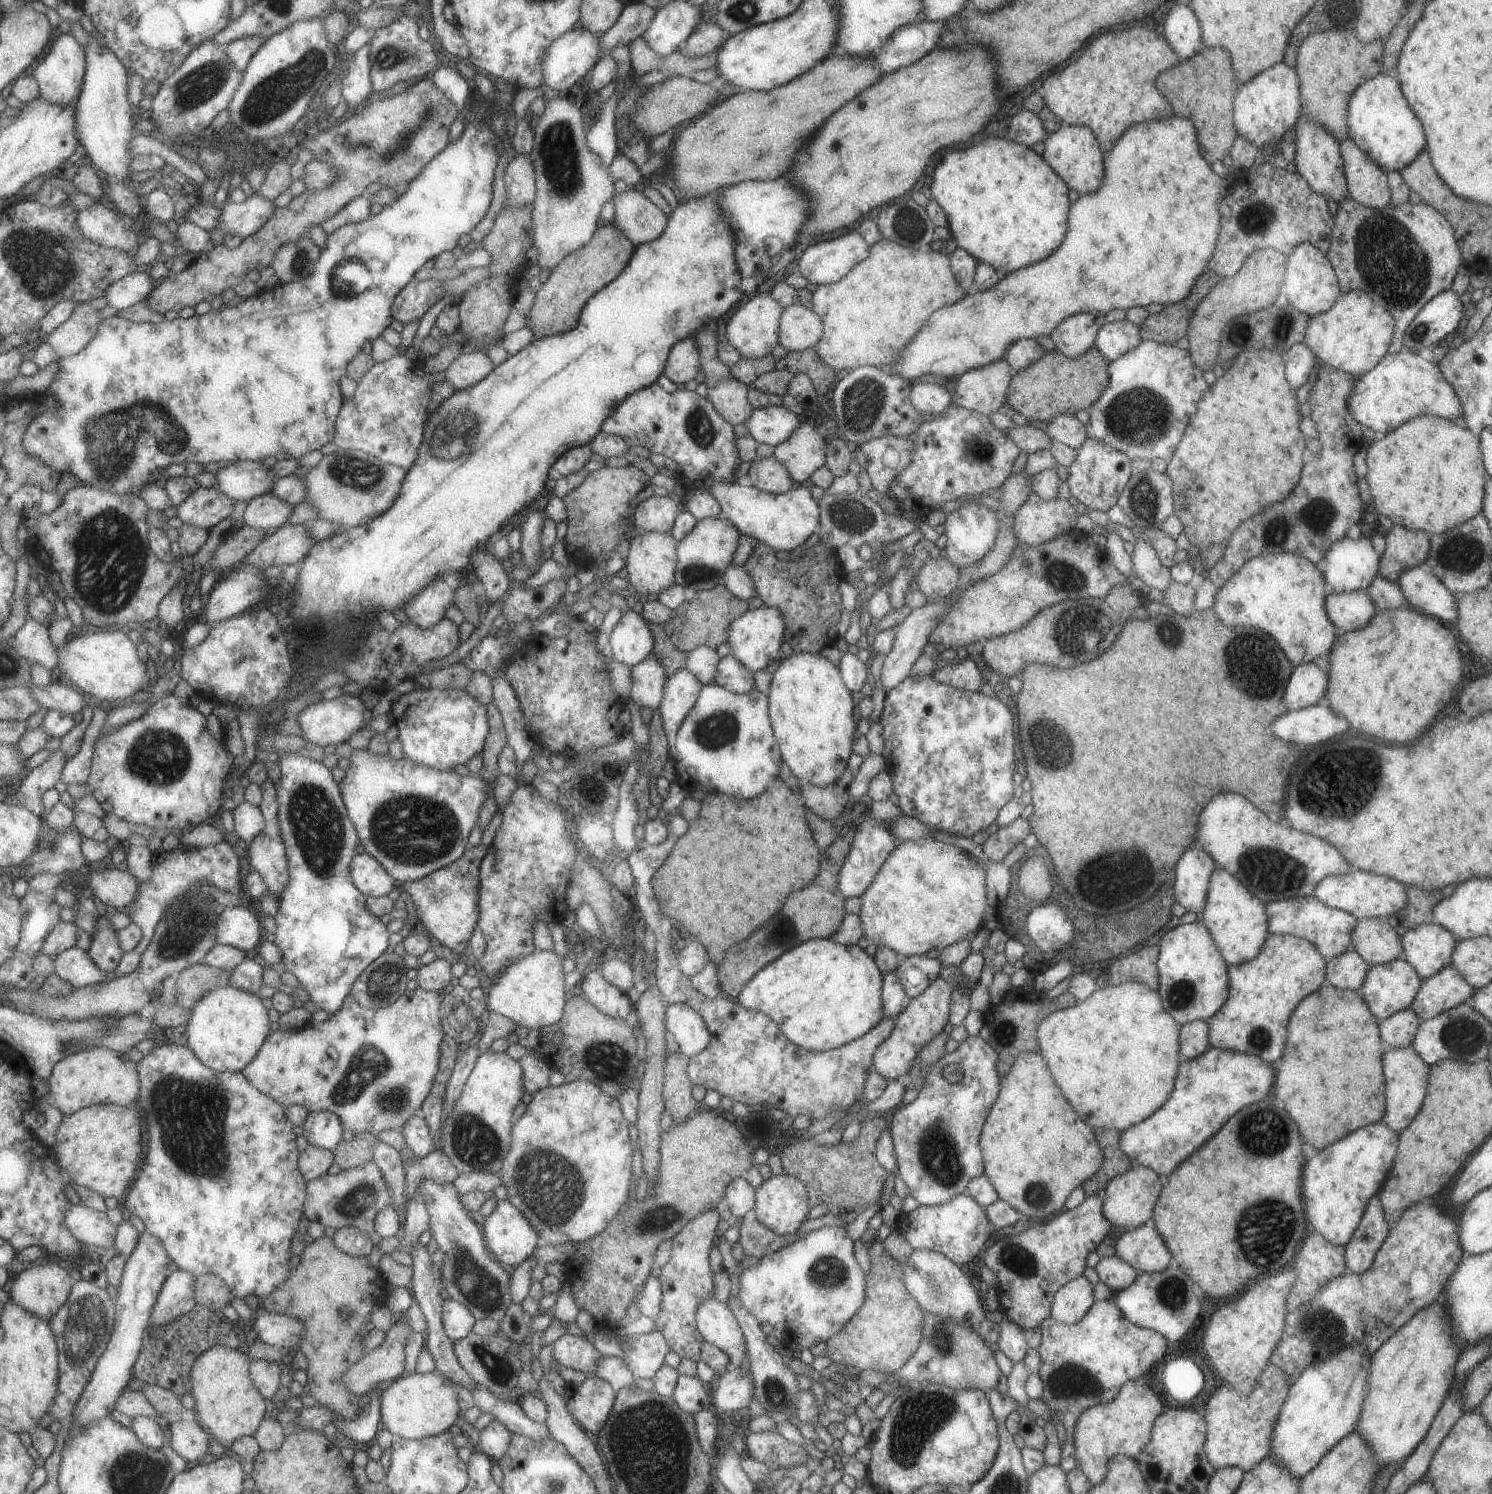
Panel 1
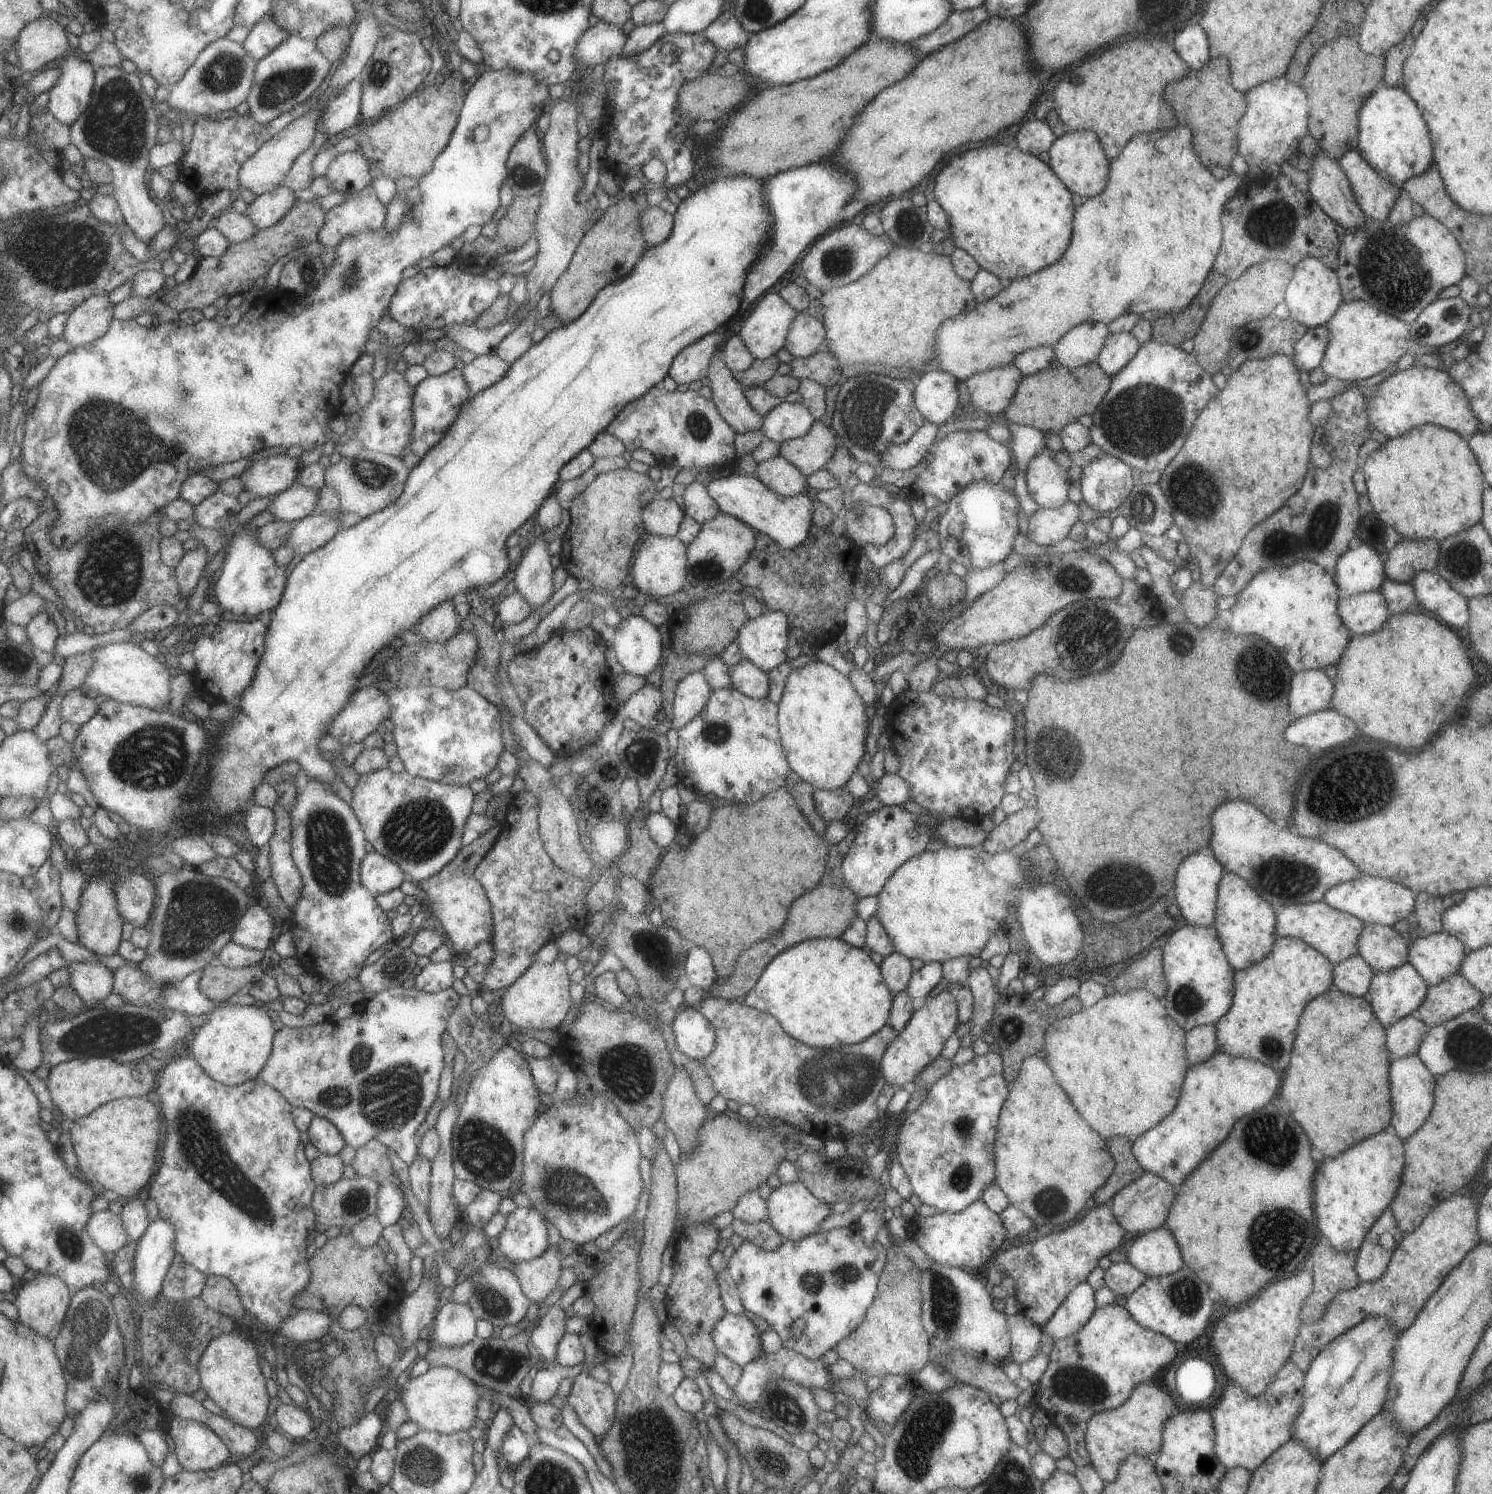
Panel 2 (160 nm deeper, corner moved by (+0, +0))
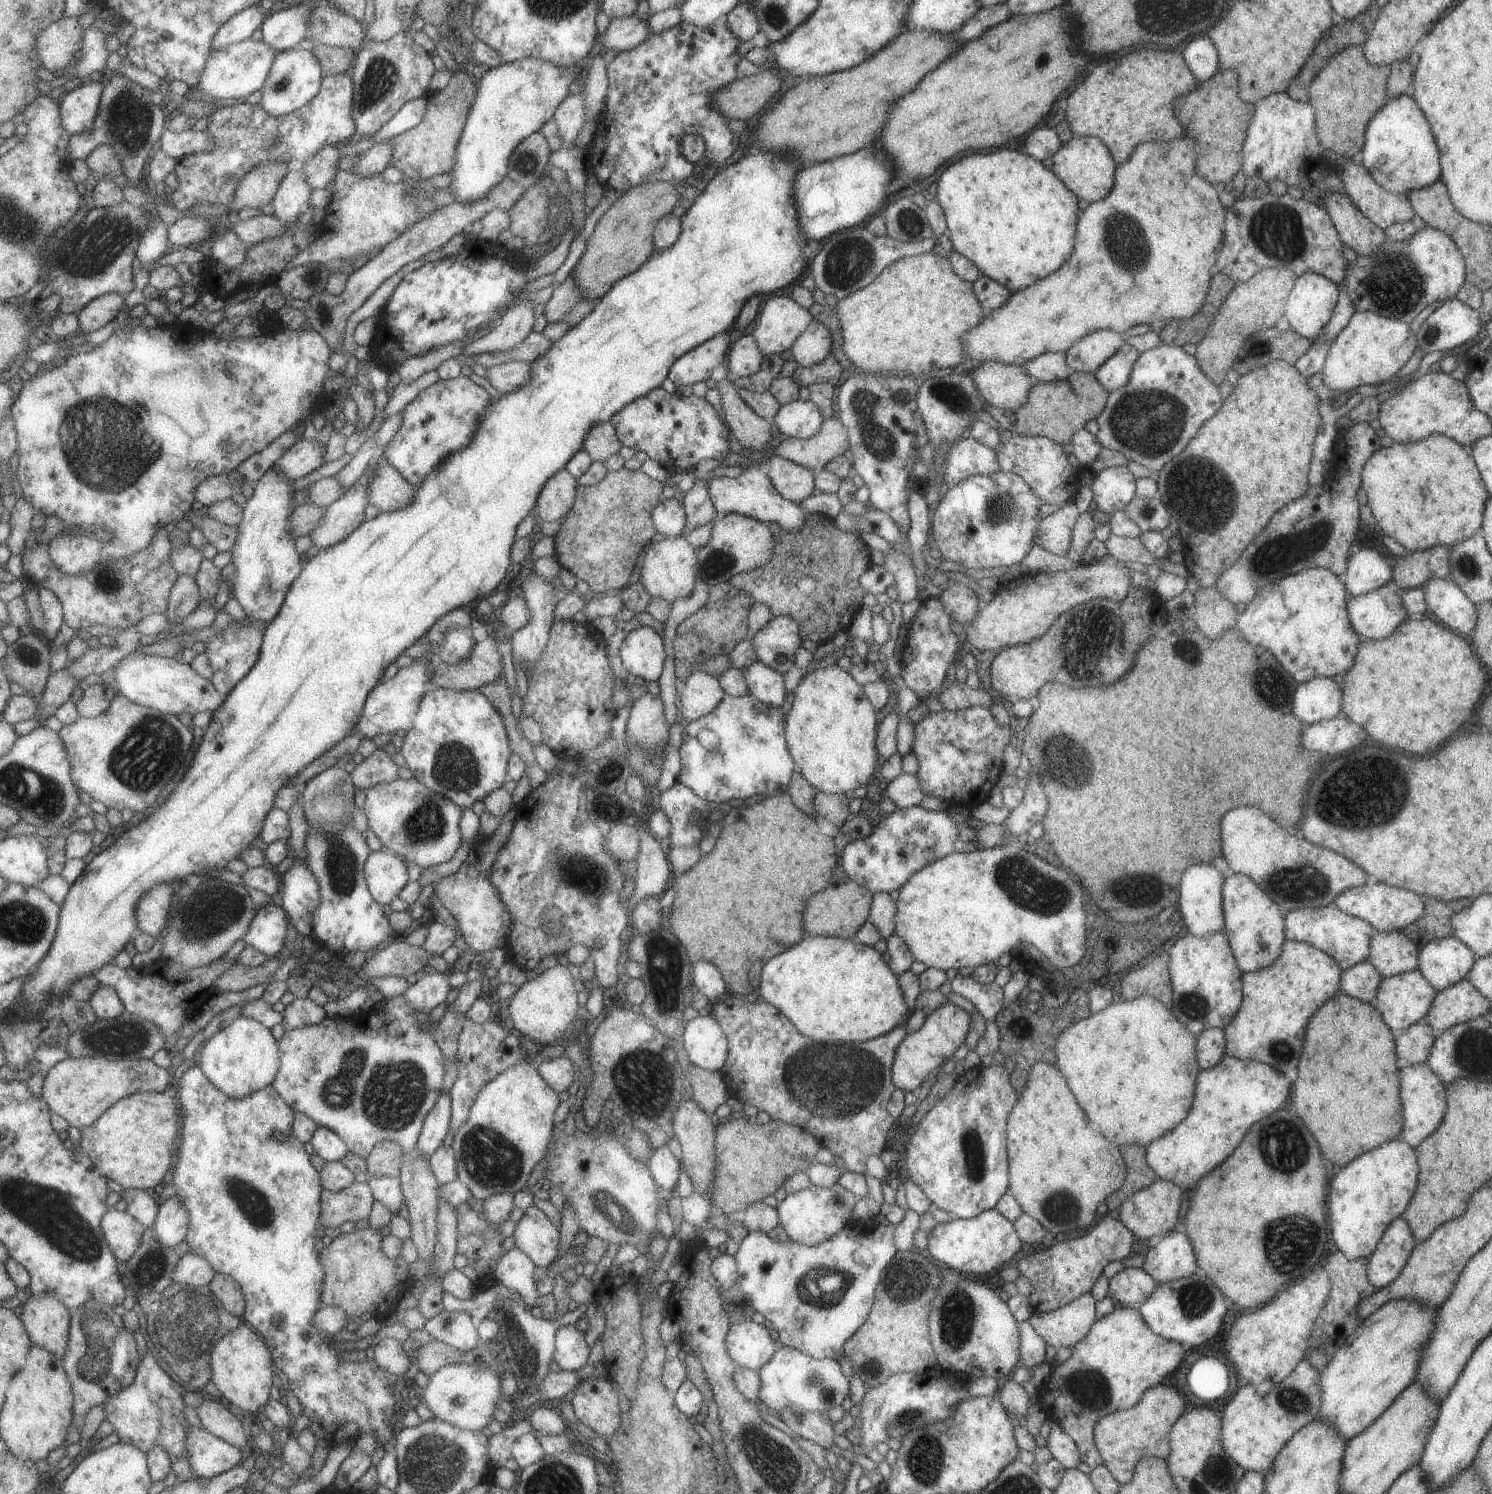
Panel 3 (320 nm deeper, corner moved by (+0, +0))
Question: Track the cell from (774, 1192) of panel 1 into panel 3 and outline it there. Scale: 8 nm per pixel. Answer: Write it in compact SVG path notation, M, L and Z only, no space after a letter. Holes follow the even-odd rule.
M838 1183L828 1188L810 1185L798 1192L786 1194L785 1198L777 1204L777 1218L789 1240L804 1246L814 1246L829 1240L843 1226L854 1224L850 1216L856 1201L857 1197Z

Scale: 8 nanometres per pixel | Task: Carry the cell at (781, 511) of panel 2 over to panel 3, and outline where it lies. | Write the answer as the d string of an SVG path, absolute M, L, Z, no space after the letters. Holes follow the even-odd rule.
M750 458L751 464L737 476L737 478L708 478L706 480L709 498L717 514L741 514L747 518L753 518L770 527L778 527L782 530L801 530L803 522L807 518L807 512L801 510L798 503L786 500L777 493L765 474L765 467L758 463L757 459Z

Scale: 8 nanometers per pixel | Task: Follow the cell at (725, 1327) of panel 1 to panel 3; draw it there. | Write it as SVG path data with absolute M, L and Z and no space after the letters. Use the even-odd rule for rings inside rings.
M751 1320L730 1324L724 1342L729 1358L736 1365L755 1371L771 1358L778 1347L777 1342L769 1337L769 1331Z

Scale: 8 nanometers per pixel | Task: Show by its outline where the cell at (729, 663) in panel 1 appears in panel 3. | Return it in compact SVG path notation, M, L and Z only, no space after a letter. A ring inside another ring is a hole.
M759 661L740 669L748 694L758 702L780 708L785 696L783 676Z

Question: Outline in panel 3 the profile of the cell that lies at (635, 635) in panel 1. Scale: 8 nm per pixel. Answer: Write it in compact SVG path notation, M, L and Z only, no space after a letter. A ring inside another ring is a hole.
M648 626L625 632L619 648L619 658L630 679L643 685L657 681L665 658L662 637Z

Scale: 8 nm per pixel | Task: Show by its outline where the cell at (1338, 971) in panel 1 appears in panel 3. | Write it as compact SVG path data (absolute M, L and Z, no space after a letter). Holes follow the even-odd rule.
M1368 961L1357 962L1339 974L1341 993L1372 1004L1381 978Z

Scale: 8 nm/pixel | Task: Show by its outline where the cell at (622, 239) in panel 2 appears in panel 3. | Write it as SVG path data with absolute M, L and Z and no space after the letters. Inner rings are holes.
M652 181L626 190L597 220L593 232L586 239L585 250L571 270L571 280L581 292L581 298L603 297L617 280L639 269L654 252L653 228L659 218L670 214L678 204L683 184Z

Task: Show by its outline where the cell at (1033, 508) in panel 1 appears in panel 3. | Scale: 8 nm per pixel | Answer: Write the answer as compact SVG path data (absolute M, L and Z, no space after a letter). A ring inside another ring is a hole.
M1070 500L1049 516L1039 518L1035 538L1039 539L1040 547L1053 555L1068 553L1071 530L1078 517L1079 512Z

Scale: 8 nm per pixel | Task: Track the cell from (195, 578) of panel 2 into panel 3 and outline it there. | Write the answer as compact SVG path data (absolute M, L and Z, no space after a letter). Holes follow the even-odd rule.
M181 575L170 597L170 606L166 613L168 620L175 625L181 624L197 610L201 600L200 587L196 578Z

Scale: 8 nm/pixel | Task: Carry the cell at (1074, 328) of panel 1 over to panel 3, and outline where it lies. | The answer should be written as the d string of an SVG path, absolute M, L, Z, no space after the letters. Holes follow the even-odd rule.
M1093 330L1069 346L1064 353L1066 366L1072 371L1094 373L1107 358L1115 355L1124 341L1123 336L1117 332Z

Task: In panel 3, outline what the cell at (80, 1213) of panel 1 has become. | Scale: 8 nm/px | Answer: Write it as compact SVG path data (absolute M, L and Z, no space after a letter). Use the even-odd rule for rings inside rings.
M110 1207L108 1214L105 1214L101 1220L101 1228L105 1232L105 1238L107 1238L113 1254L125 1267L143 1242L145 1226L137 1218L133 1218L127 1210L119 1212L119 1210Z

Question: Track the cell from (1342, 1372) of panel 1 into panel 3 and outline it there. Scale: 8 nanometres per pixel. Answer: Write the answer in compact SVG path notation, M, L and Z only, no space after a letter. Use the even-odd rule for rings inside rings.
M1397 1300L1383 1304L1361 1320L1361 1324L1353 1330L1349 1339L1326 1360L1325 1367L1319 1372L1317 1382L1321 1398L1315 1419L1319 1422L1329 1422L1337 1436L1341 1436L1345 1441L1370 1426L1393 1403L1401 1390L1414 1382L1421 1352L1425 1348L1425 1342L1429 1340L1429 1332L1433 1332L1433 1316L1435 1309L1421 1306L1421 1302Z

